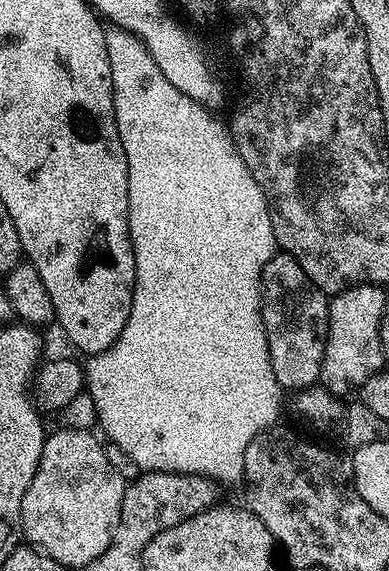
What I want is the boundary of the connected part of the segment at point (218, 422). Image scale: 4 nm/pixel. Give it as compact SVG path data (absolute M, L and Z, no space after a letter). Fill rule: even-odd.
M120 29L108 30L107 52L109 69L113 73L115 124L119 130L121 145L125 149L129 173L129 233L135 254L135 292L131 298L131 312L119 340L108 351L90 356L86 360L86 393L79 395L66 408L66 426L71 429L94 428L96 415L103 426L102 434L107 434L106 438L110 442L125 449L125 453L129 453L129 457L133 457L133 461L137 461L143 471L172 471L182 475L201 475L219 485L235 482L238 484L243 477L245 451L264 434L262 431L266 427L271 427L278 421L279 406L285 398L273 373L269 341L263 324L263 270L267 262L277 254L271 208L267 206L261 185L255 180L253 173L249 173L245 161L241 161L234 138L224 120L222 123L221 120L214 119L204 104L193 101L188 95L181 93L181 89L173 86L165 73L161 73L161 69L157 67L157 61L149 53L147 46L136 35Z

